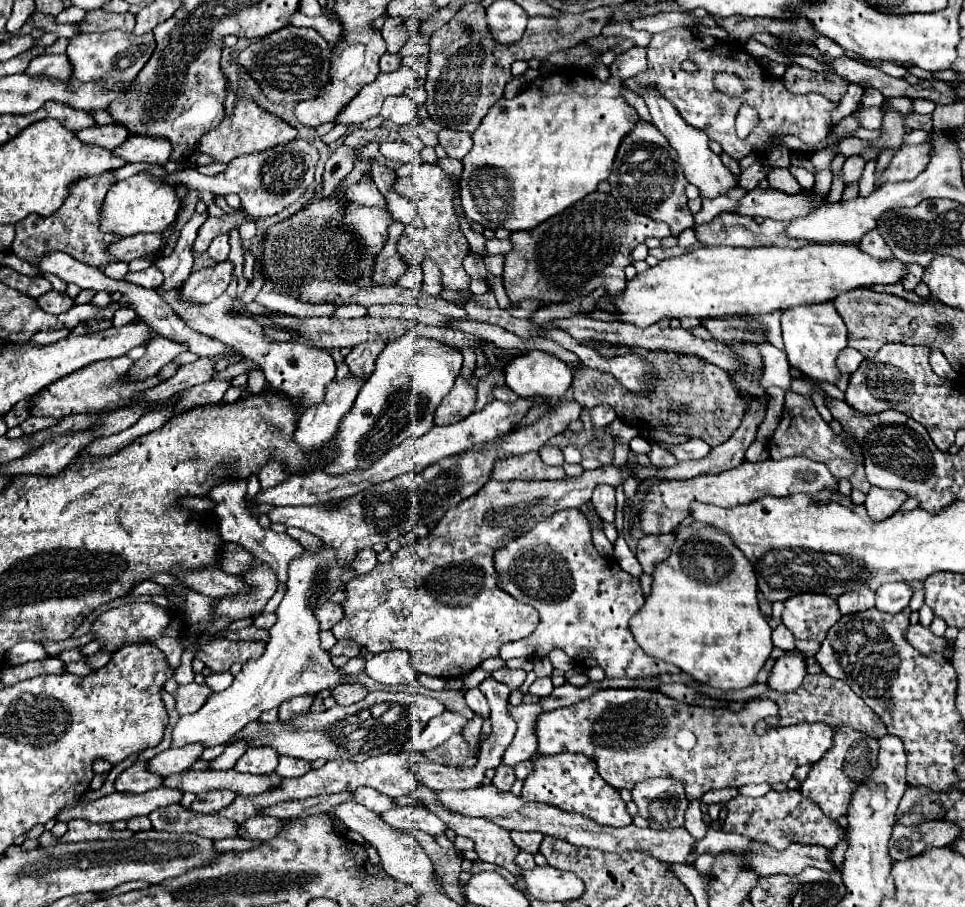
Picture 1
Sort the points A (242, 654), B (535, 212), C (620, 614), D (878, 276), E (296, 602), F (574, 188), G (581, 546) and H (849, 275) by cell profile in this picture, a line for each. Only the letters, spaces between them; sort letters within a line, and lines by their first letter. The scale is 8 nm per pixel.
A
B F
C G
D H
E

